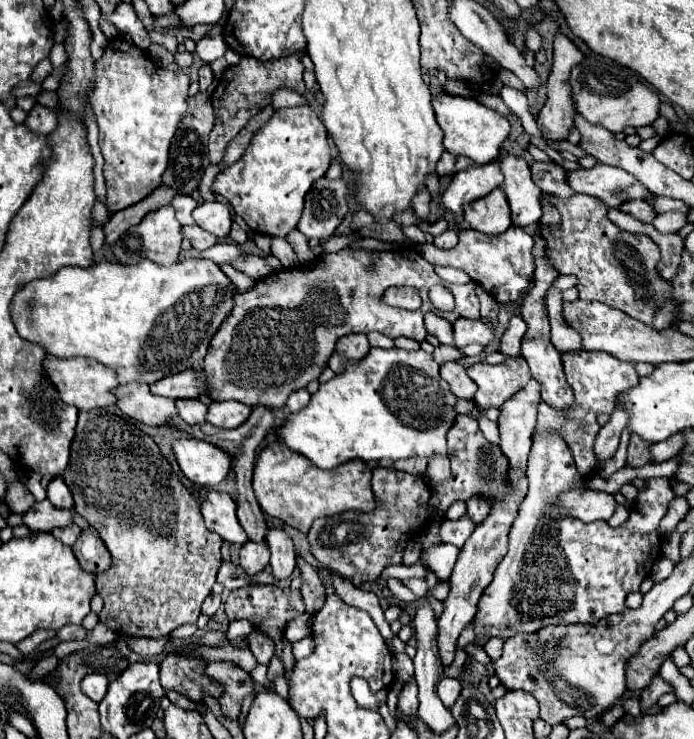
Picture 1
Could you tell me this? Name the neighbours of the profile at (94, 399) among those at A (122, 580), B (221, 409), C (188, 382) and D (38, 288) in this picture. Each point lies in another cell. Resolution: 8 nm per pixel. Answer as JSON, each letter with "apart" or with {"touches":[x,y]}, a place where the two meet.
{"A":{"touches":[96,408]},"B":"apart","C":"apart","D":{"touches":[88,358]}}

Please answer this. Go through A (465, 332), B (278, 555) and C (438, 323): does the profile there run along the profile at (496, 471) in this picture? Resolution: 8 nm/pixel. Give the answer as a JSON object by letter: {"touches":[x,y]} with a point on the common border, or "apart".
{"A":"apart","B":"apart","C":"apart"}

